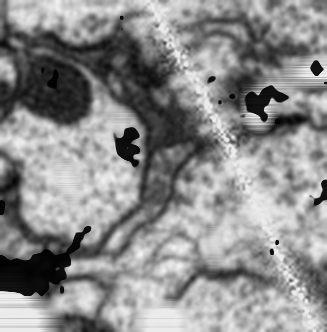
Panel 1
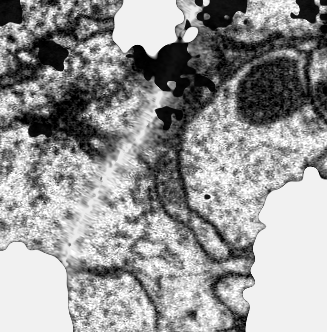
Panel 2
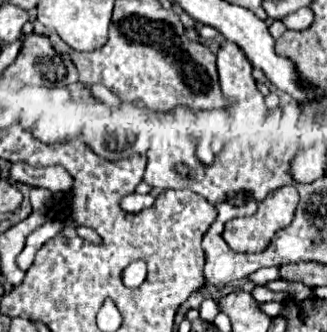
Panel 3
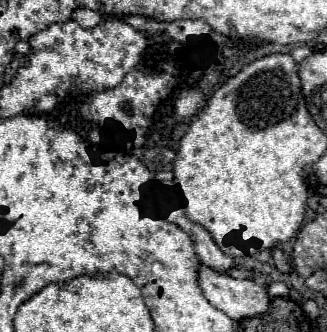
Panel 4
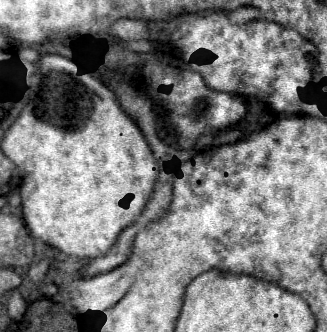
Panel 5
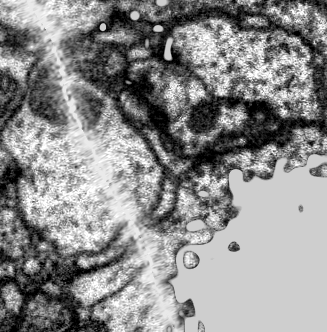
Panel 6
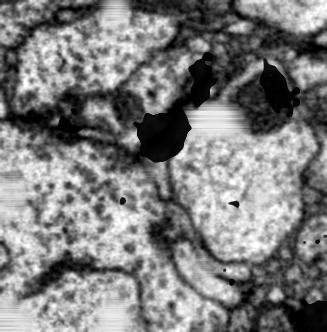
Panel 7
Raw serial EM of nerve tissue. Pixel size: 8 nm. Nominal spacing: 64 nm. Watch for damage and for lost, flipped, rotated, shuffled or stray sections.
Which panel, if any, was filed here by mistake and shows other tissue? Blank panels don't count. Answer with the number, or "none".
3

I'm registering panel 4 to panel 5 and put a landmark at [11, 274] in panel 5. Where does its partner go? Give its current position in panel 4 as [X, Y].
[315, 274]

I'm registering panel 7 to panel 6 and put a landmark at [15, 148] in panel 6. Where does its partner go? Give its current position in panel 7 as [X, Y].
[307, 155]

